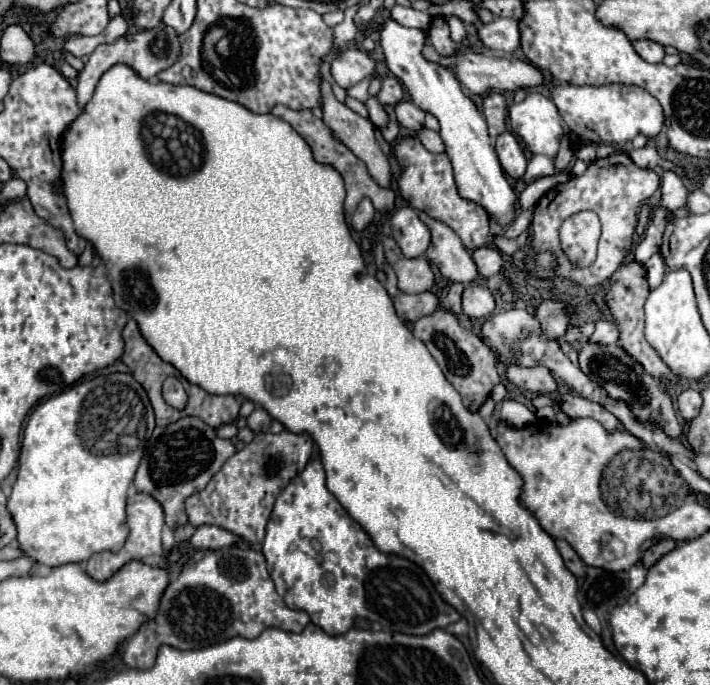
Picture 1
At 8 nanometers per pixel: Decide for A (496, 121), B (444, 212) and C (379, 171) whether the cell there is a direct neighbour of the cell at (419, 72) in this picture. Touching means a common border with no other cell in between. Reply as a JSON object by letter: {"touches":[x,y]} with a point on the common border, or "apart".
{"A":{"touches":[487,125]},"B":{"touches":[458,189]},"C":"apart"}

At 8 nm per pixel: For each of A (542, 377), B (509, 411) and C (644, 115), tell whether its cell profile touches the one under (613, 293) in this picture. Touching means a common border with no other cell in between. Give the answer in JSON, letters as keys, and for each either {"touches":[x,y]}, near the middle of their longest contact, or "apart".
{"A":"apart","B":"apart","C":"apart"}

